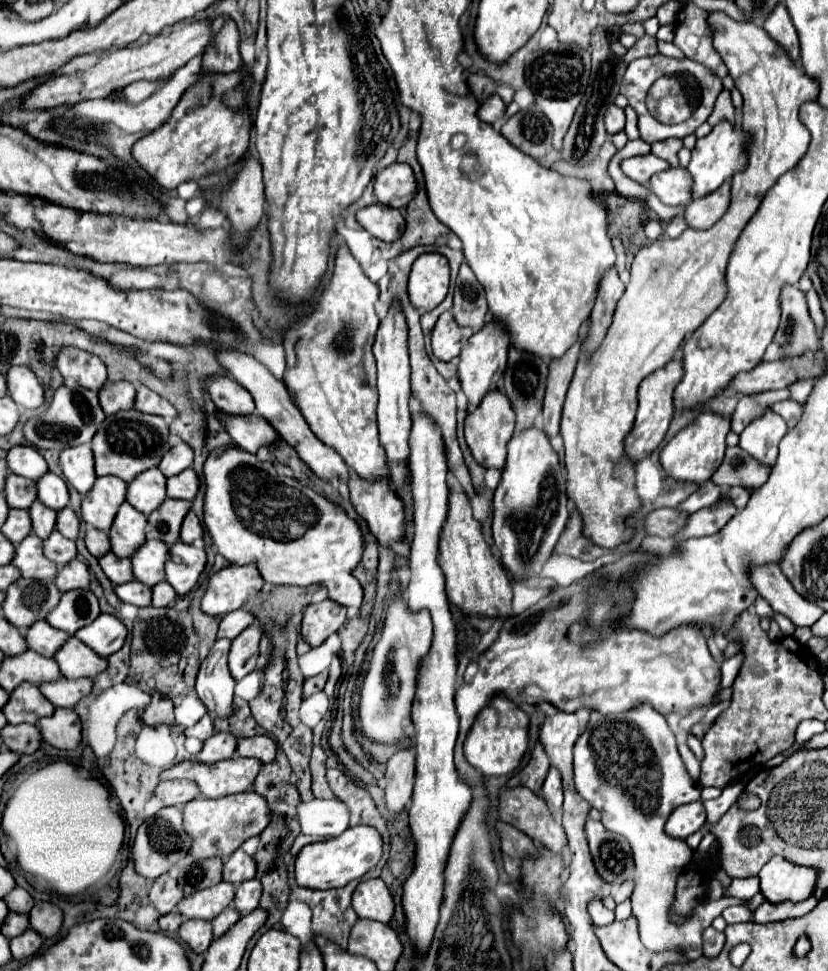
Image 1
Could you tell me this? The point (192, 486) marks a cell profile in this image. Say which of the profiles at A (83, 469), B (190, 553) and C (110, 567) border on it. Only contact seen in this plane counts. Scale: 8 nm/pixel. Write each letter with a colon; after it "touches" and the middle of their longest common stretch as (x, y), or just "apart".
A: apart
B: apart
C: apart

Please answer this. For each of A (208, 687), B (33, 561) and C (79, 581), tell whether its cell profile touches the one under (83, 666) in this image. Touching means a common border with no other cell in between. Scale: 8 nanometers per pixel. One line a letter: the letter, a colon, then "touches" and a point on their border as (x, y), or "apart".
A: apart
B: apart
C: apart

